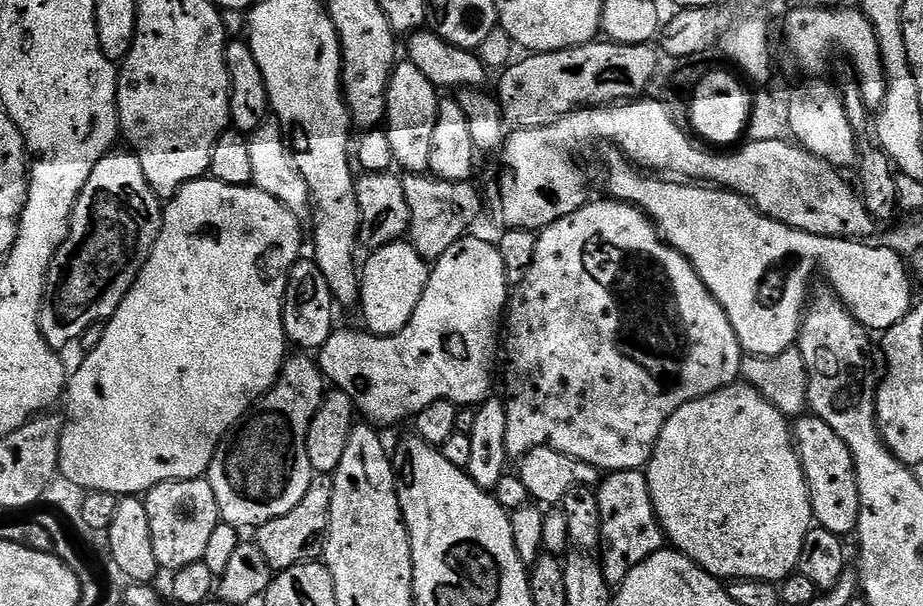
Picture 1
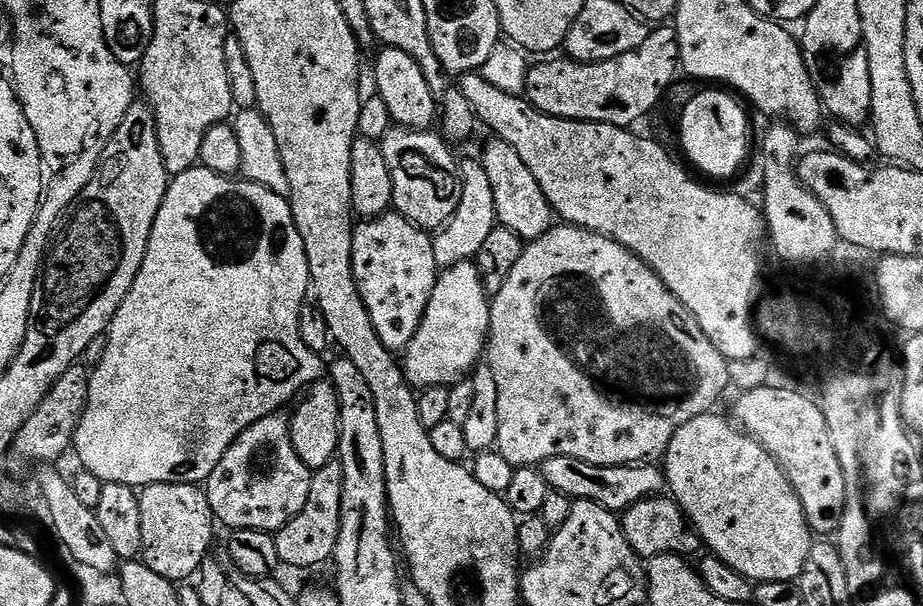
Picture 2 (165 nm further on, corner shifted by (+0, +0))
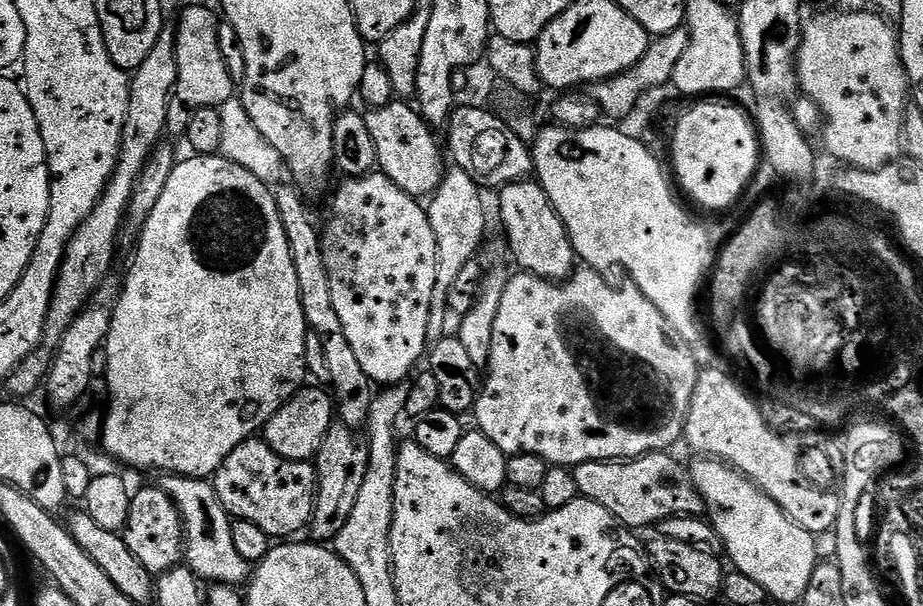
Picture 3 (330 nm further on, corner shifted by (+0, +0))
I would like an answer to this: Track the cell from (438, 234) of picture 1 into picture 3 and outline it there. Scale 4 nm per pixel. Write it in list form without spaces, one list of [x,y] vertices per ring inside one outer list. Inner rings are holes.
[[[393,102],[371,109],[366,115],[366,126],[374,138],[379,171],[388,176],[394,186],[417,198],[431,197],[439,190],[446,173],[446,156],[442,151],[441,141],[439,144],[432,133],[435,131],[411,103]]]

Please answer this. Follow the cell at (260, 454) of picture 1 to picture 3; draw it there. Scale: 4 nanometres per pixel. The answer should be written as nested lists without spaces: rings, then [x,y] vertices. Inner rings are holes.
[[[253,438],[237,446],[226,462],[218,466],[214,483],[229,516],[262,526],[269,538],[292,538],[295,532],[309,527],[316,501],[315,467],[302,460],[282,458],[263,438]]]

